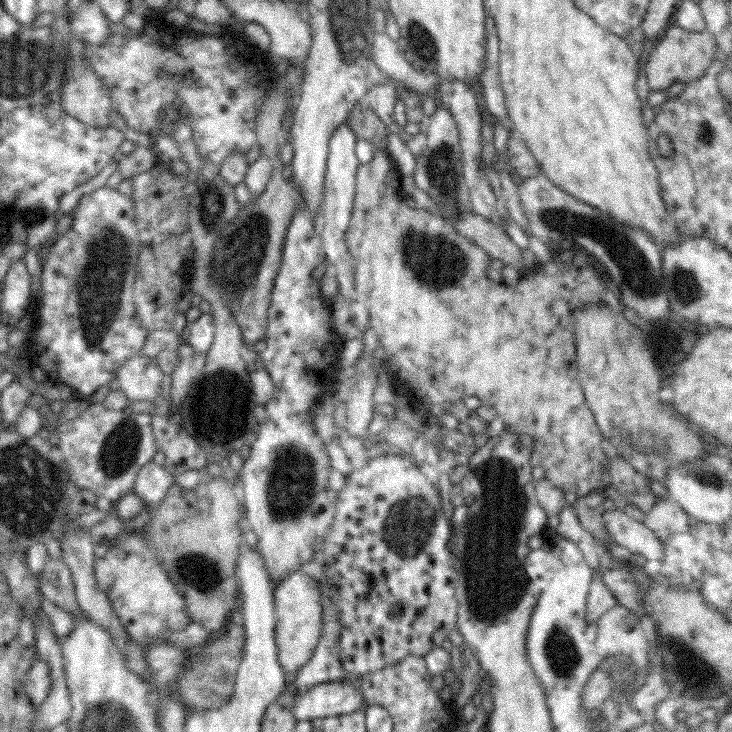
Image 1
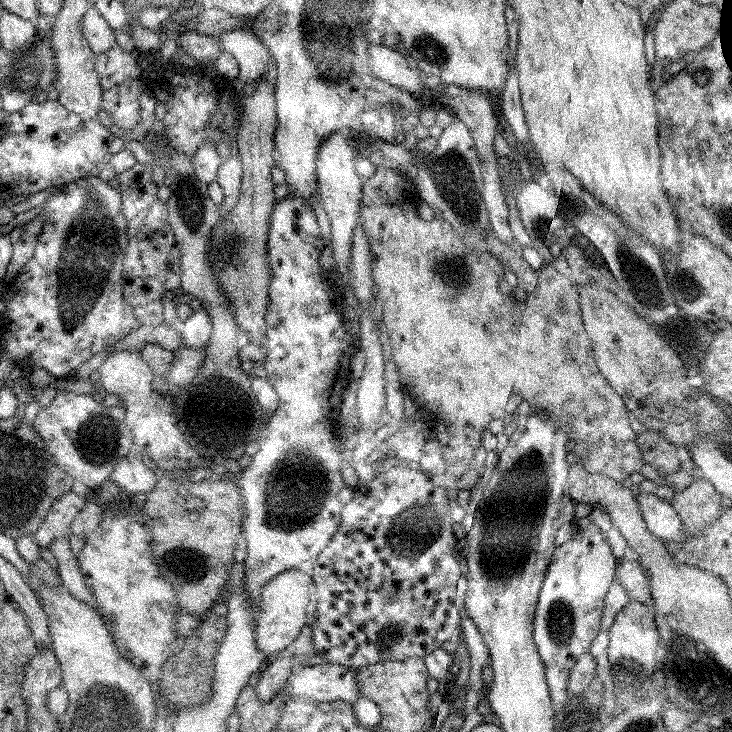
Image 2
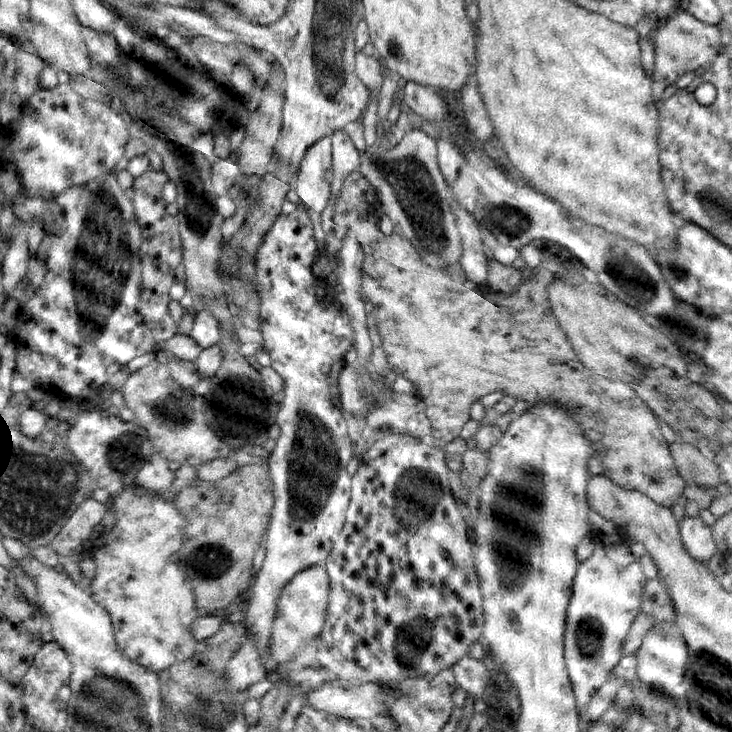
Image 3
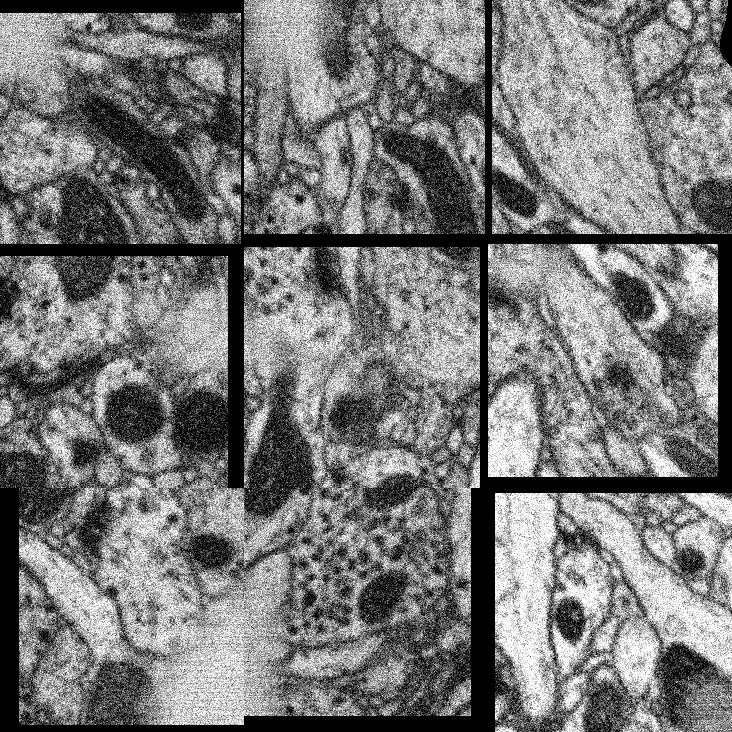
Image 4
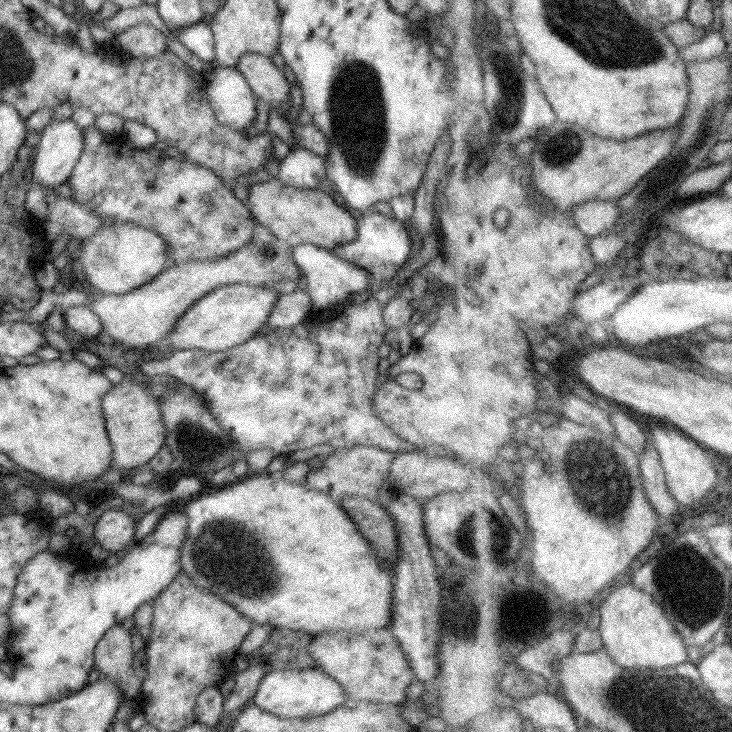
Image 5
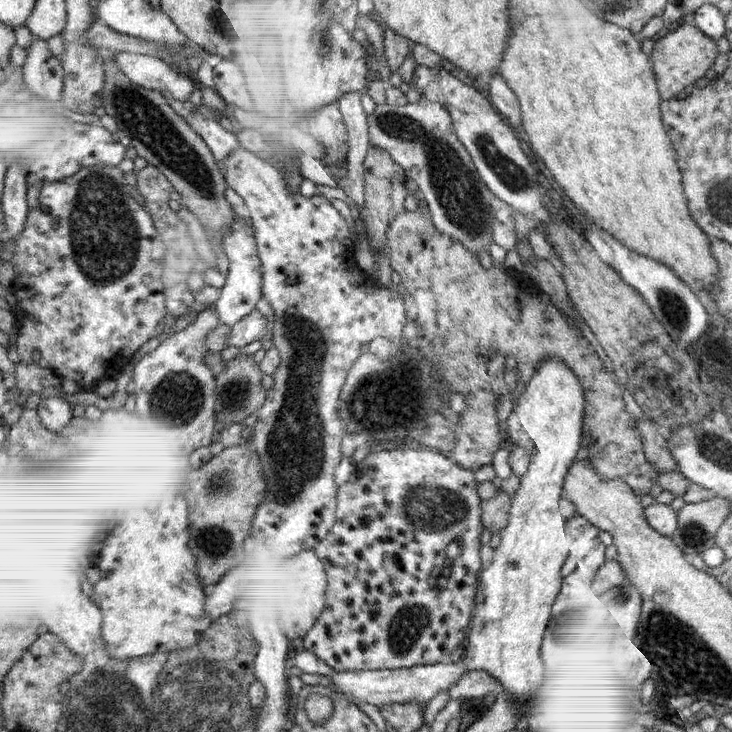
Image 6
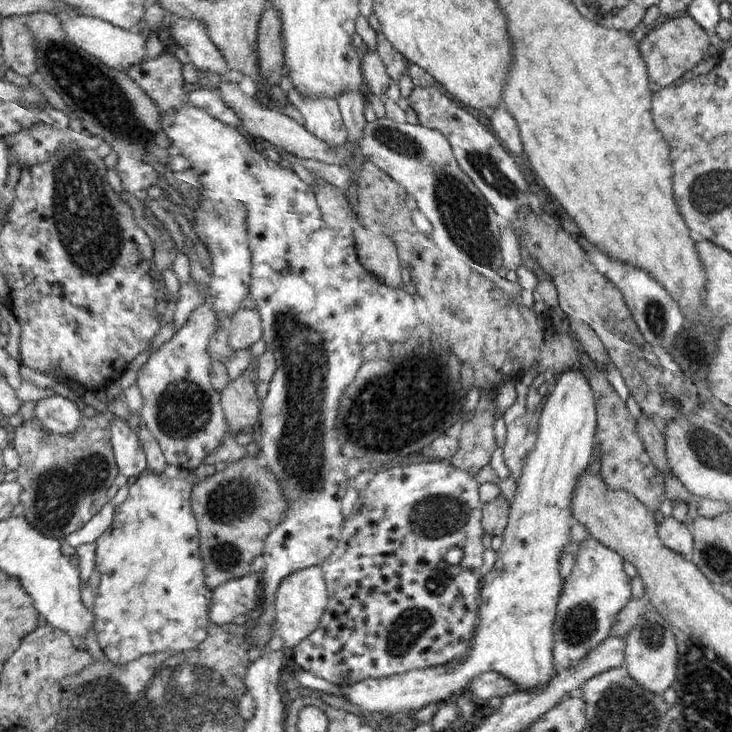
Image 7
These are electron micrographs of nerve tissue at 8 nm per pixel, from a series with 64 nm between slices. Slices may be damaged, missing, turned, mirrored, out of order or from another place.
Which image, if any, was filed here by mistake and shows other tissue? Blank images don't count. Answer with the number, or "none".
5

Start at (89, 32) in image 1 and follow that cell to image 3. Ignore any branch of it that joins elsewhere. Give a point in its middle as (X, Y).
(94, 14)

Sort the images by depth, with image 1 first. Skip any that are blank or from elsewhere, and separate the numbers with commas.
1, 2, 3, 4, 6, 7

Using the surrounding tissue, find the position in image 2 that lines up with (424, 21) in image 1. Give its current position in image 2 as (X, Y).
(434, 29)

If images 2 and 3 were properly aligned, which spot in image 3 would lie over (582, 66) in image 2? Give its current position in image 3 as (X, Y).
(556, 86)

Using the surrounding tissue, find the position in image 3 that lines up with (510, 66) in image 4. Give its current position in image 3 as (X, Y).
(493, 75)

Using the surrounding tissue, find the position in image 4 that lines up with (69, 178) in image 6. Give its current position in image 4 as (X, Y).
(49, 178)

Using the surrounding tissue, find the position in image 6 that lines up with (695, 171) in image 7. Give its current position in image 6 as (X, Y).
(710, 177)

